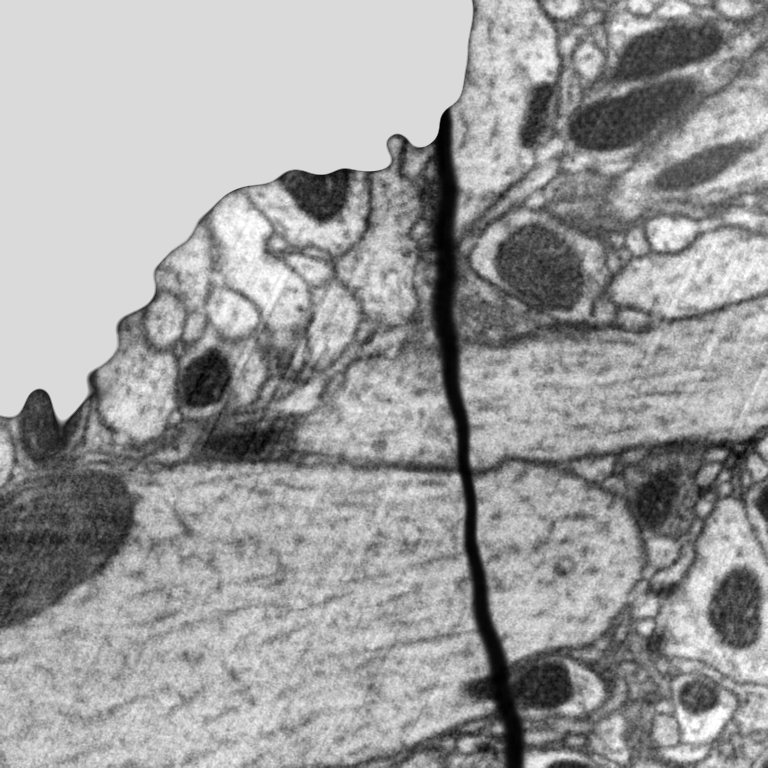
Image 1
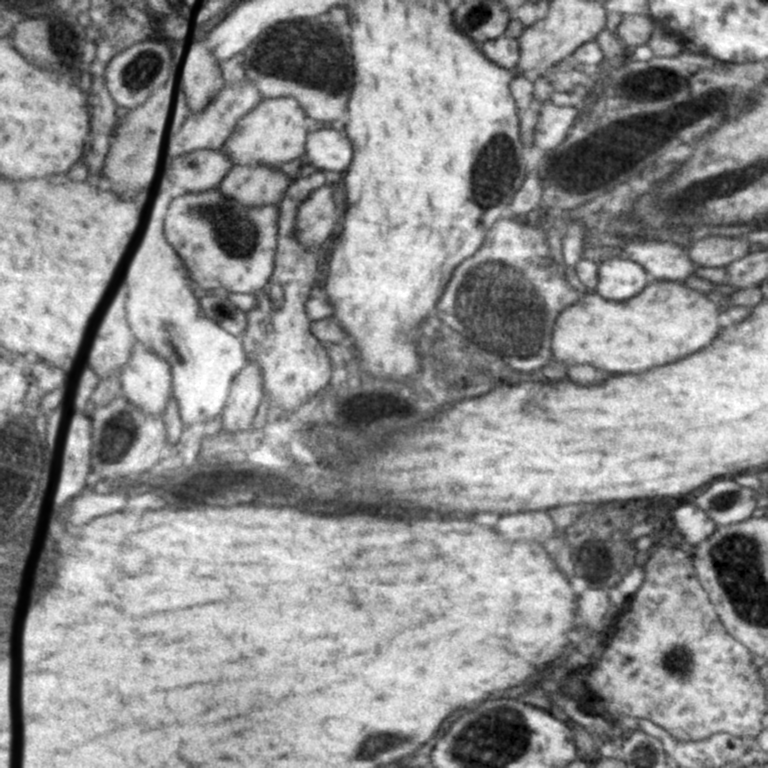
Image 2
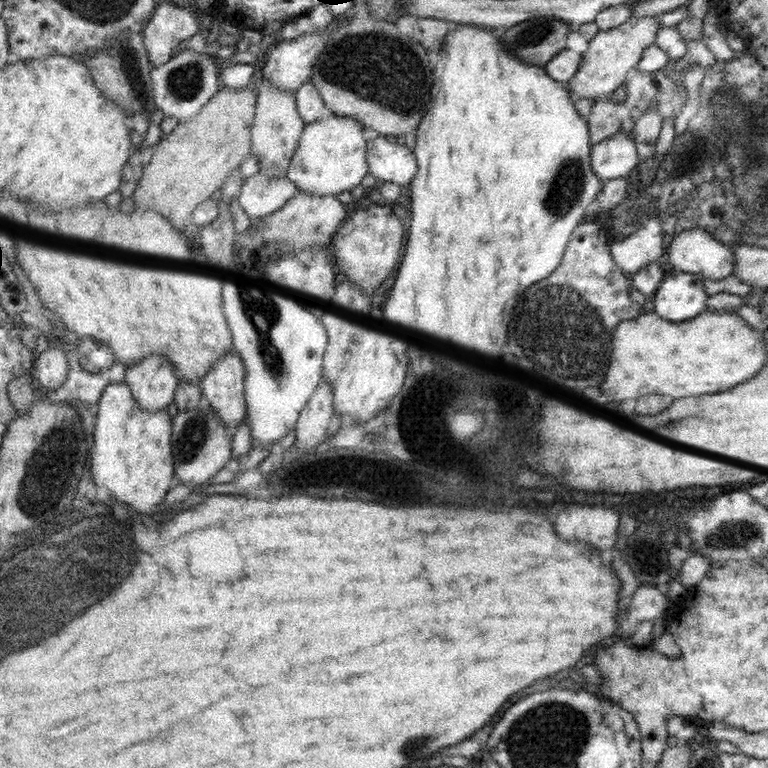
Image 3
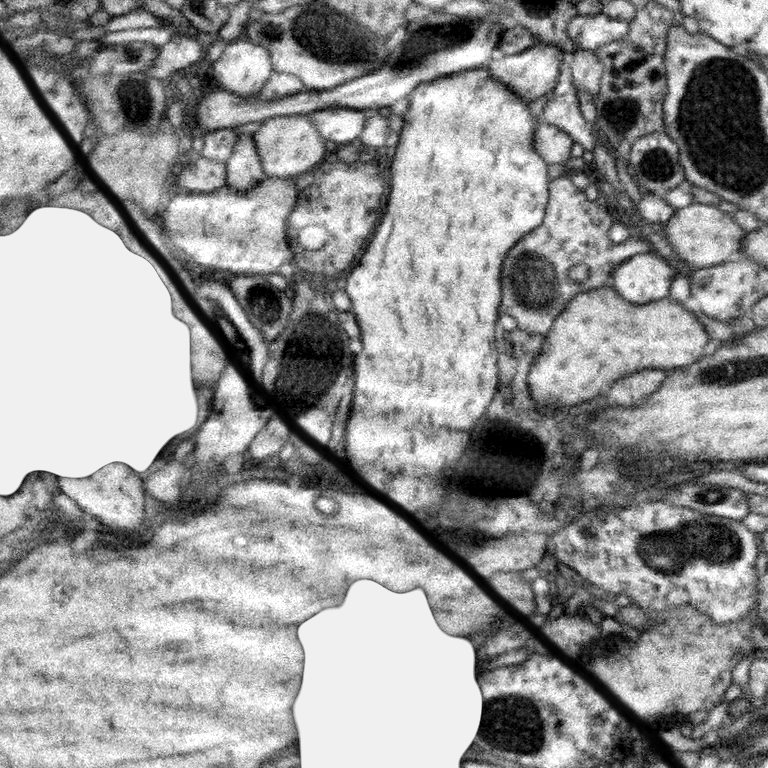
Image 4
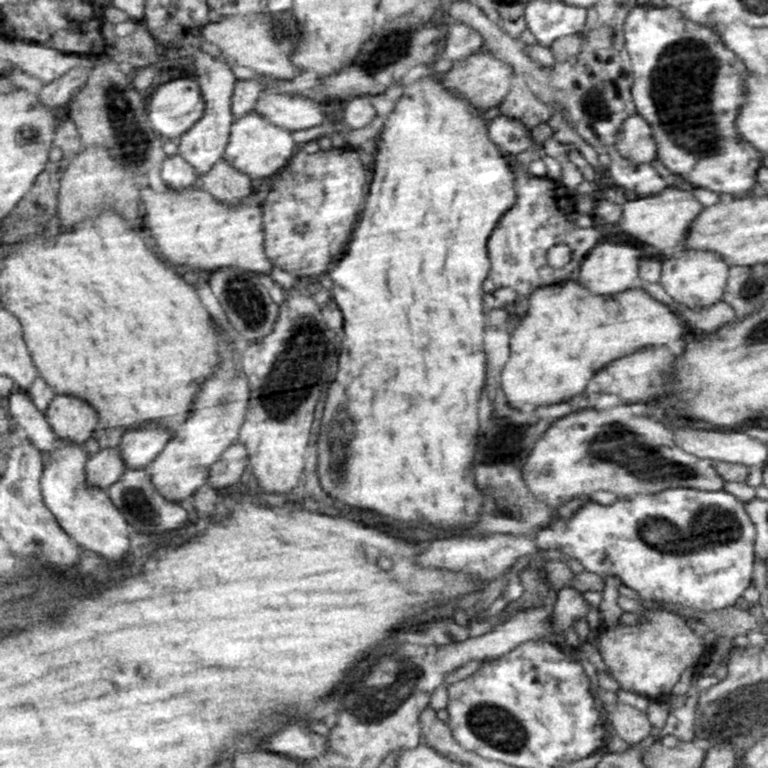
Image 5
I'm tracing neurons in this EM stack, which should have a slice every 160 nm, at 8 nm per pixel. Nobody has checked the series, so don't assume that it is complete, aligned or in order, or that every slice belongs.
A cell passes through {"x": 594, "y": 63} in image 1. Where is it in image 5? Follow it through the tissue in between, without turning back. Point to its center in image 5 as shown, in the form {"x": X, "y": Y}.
{"x": 510, "y": 135}

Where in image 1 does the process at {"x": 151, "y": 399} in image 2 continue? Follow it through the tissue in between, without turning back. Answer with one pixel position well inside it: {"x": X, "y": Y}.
{"x": 235, "y": 318}

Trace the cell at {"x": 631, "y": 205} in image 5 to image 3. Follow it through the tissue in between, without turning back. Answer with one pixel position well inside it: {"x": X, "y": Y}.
{"x": 761, "y": 268}

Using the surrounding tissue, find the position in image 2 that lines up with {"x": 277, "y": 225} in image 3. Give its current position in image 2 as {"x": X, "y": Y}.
{"x": 199, "y": 208}

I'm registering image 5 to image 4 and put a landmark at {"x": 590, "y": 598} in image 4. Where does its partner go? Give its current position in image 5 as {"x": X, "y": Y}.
{"x": 590, "y": 575}

